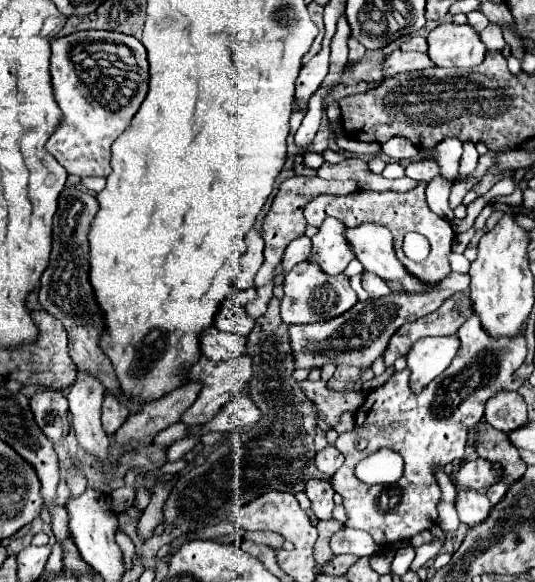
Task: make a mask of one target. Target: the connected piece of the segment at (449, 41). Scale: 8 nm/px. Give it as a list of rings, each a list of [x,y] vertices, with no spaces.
[[[452,20],[438,24],[430,34],[428,34],[428,56],[436,66],[442,68],[474,68],[482,64],[486,46],[482,44],[478,32],[472,30],[470,24],[456,24]]]

